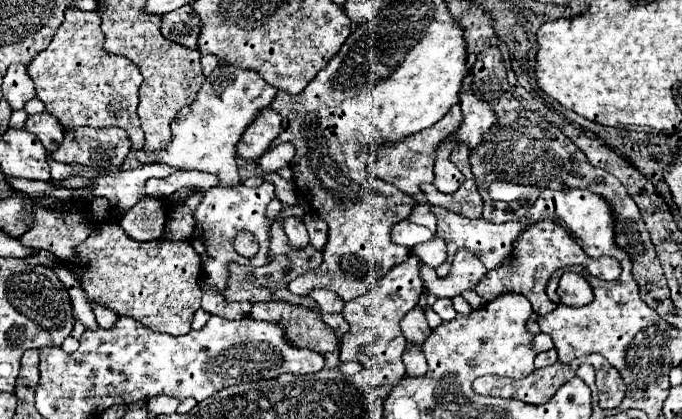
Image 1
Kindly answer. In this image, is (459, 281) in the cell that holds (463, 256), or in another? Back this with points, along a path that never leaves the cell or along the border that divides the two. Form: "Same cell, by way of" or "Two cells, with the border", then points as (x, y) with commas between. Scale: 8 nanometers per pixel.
Same cell, by way of (466, 269)

